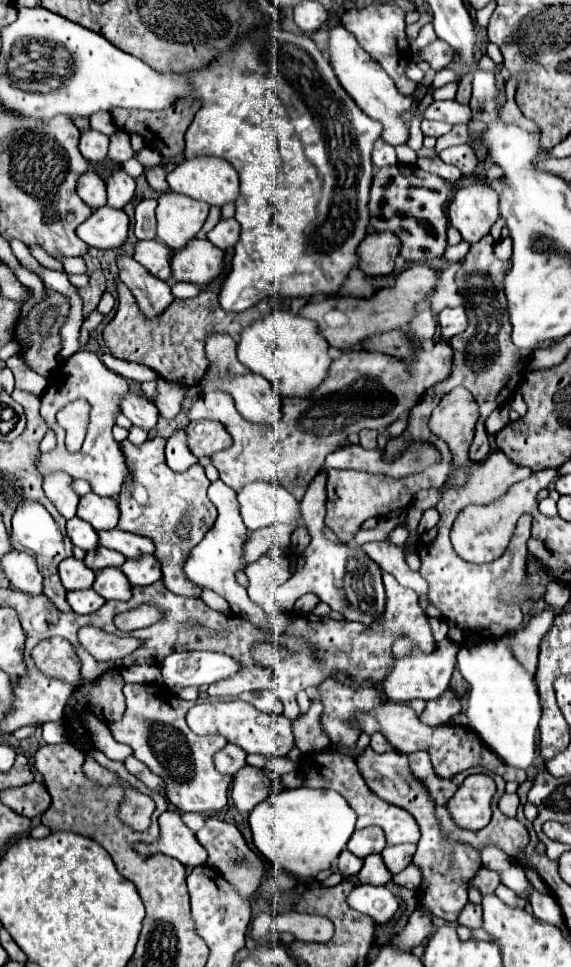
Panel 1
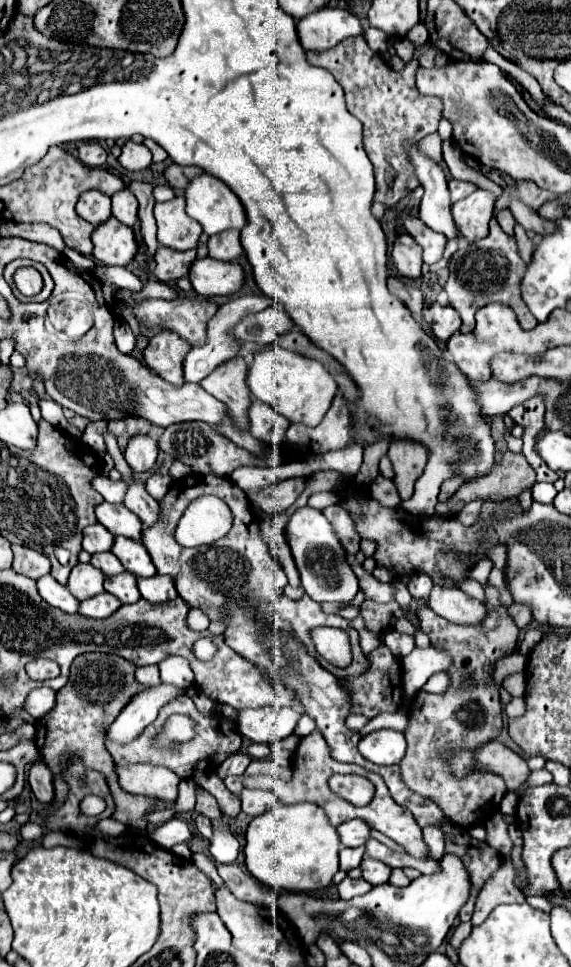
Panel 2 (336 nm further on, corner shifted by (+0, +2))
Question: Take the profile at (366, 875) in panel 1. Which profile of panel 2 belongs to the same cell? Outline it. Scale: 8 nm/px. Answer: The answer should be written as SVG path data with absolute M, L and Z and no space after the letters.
M364 856L362 864L360 864L360 870L362 870L362 878L368 880L372 886L378 886L378 884L384 884L388 882L390 878L390 866L386 866L384 862L380 860L374 860L370 856Z

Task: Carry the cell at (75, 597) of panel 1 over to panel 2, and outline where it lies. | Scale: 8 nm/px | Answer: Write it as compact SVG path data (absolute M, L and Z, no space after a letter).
M102 592L94 598L88 598L84 602L80 602L80 614L88 616L88 618L108 618L112 616L118 608L122 606L122 602L116 596L110 596L108 592Z

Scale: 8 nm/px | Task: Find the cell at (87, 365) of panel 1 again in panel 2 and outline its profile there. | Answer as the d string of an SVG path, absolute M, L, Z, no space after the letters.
M130 482L128 484L128 492L124 496L124 506L128 510L132 510L144 526L152 526L156 524L158 520L158 512L160 512L160 506L158 502L146 492L144 484L142 482Z

